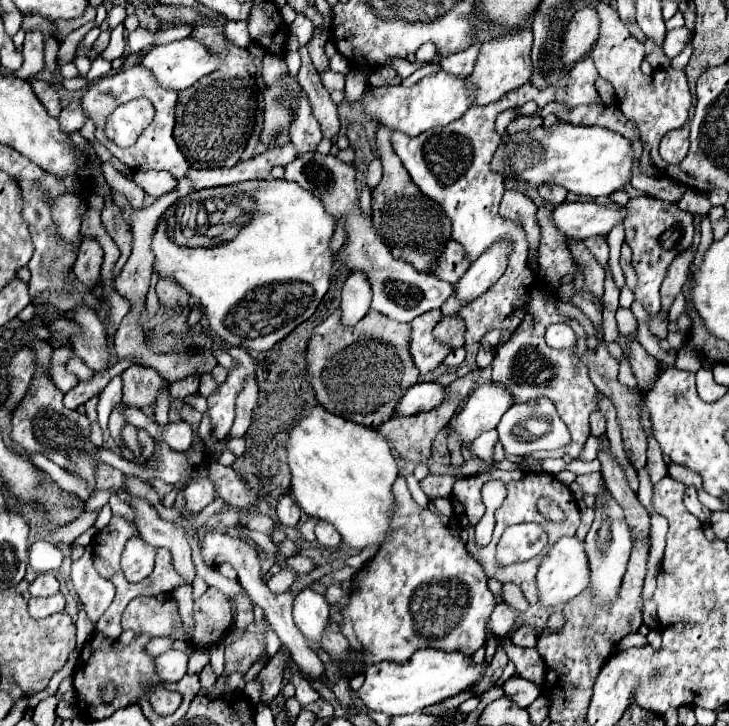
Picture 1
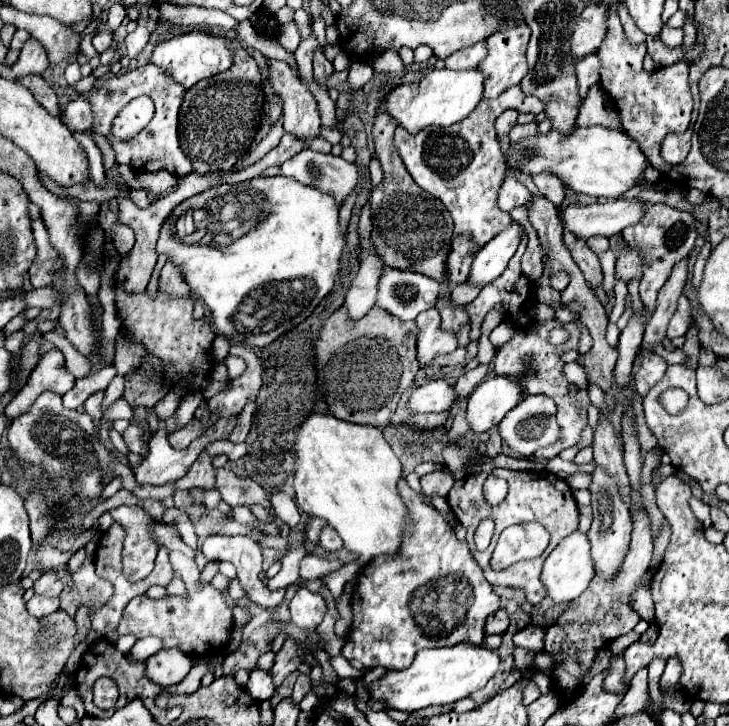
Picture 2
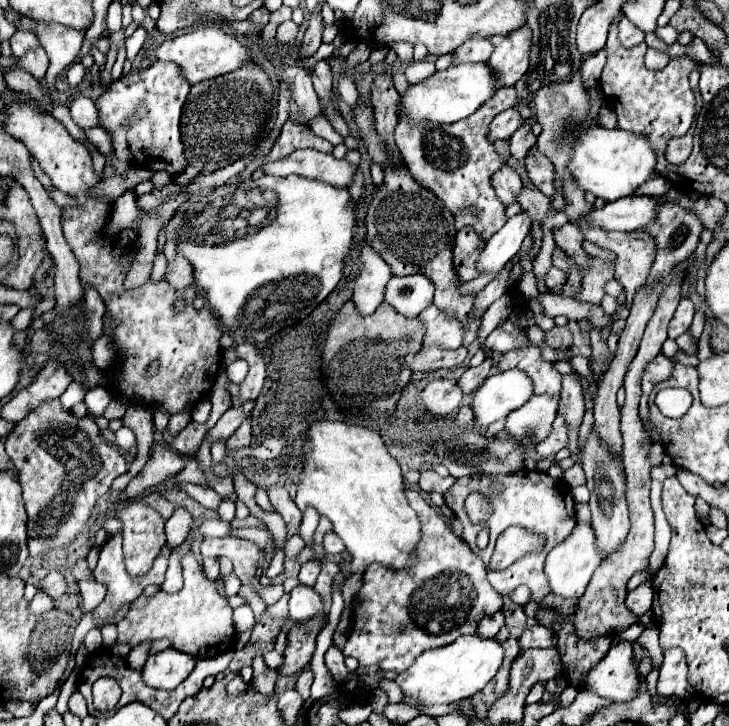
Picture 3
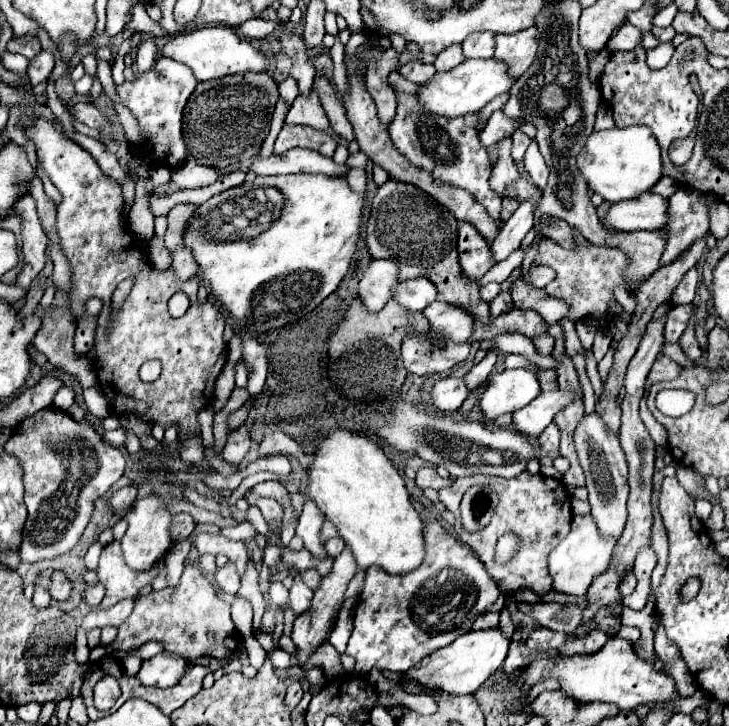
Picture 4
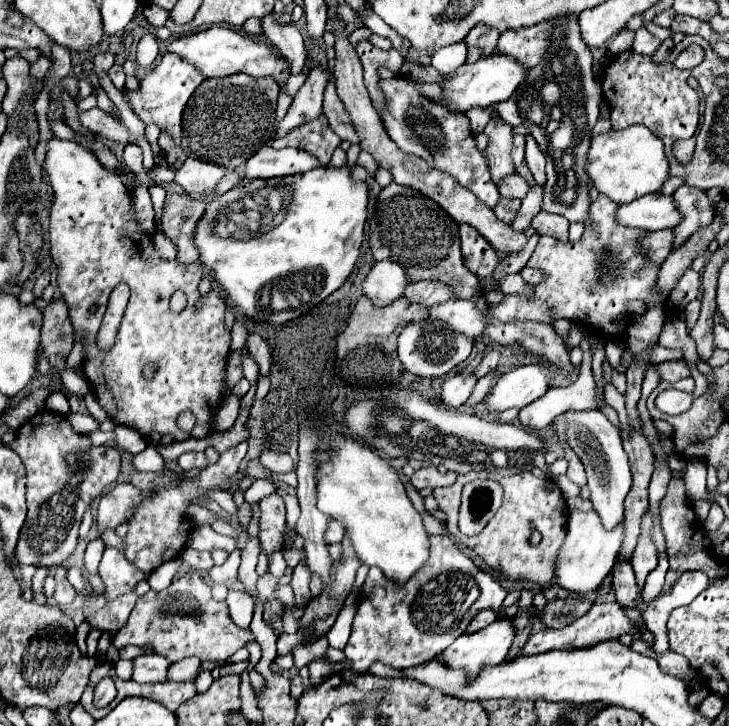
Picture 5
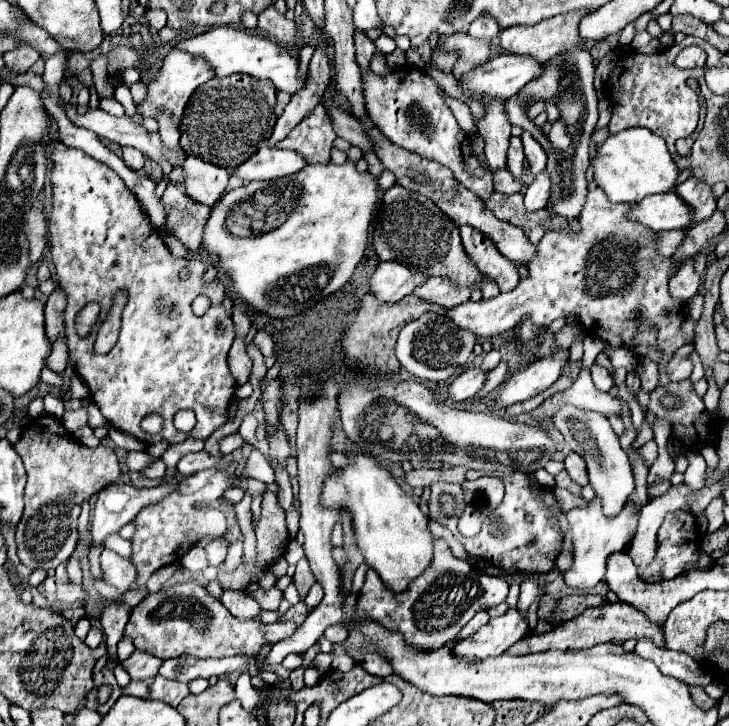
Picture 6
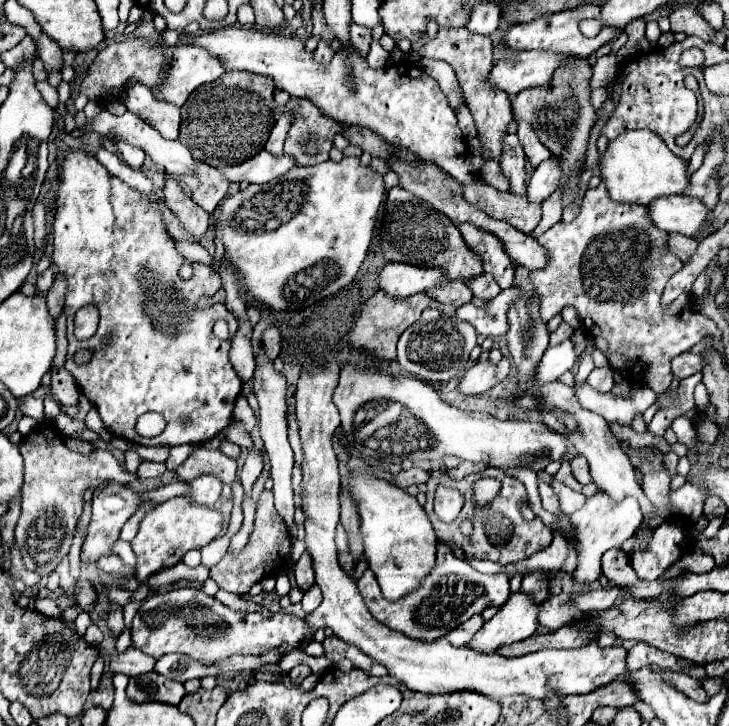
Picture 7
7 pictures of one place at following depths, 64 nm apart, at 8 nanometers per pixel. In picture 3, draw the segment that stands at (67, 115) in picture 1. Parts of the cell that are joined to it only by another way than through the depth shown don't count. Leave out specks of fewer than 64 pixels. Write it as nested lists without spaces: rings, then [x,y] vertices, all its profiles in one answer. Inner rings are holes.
[[[80,96],[70,104],[70,116],[82,130],[98,126],[98,110],[94,102],[86,96]]]

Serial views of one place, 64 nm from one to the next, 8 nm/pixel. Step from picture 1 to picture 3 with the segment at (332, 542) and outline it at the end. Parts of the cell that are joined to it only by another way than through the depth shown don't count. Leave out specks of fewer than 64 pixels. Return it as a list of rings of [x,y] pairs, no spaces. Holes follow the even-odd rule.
[[[332,530],[324,536],[322,546],[324,546],[324,550],[326,550],[328,554],[340,554],[340,552],[344,552],[344,542],[342,542]]]

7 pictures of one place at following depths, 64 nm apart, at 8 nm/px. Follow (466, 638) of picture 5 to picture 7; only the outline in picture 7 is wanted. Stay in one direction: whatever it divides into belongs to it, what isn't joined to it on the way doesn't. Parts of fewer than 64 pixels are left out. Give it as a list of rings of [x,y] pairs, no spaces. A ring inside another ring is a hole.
[[[512,594],[508,602],[496,612],[496,616],[476,632],[466,648],[480,654],[494,654],[502,646],[526,640],[538,628],[540,608],[542,606],[536,604],[528,594]]]

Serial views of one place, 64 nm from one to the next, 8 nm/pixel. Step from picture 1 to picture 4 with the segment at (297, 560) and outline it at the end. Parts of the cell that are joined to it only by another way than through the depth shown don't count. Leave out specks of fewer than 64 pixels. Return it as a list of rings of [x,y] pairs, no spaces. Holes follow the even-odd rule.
[[[310,568],[310,570],[300,572],[300,578],[304,580],[304,584],[308,584],[308,588],[318,590],[318,586],[320,586],[320,574],[318,574],[316,568]]]

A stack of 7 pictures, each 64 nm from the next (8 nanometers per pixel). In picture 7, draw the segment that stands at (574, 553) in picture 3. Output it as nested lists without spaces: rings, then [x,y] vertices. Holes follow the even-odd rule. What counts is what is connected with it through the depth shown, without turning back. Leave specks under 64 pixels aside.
[[[600,490],[592,498],[588,498],[580,510],[570,514],[568,518],[572,522],[574,536],[578,542],[578,566],[572,572],[572,580],[580,584],[590,584],[598,580],[602,574],[602,564],[600,564],[602,554],[608,552],[610,548],[620,548],[620,544],[632,538],[632,534],[636,534],[636,530],[642,524],[642,512],[634,498],[624,498],[620,504],[614,504]]]

